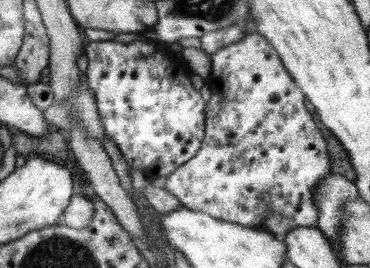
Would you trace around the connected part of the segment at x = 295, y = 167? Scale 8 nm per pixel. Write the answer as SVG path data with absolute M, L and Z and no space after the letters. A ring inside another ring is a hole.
M251 32L246 37L243 37L241 41L213 52L210 58L212 59L211 75L213 75L211 80L215 83L215 87L211 91L215 92L211 94L209 104L205 108L206 124L204 125L204 138L201 147L195 156L182 163L180 167L177 167L176 171L173 171L173 174L166 177L165 189L181 202L181 206L191 211L202 211L212 215L215 219L236 223L243 227L260 227L273 233L286 232L290 228L296 227L316 227L320 211L316 203L314 203L313 190L317 182L321 182L321 179L331 175L331 160L328 154L327 142L324 141L324 135L317 125L316 116L305 108L304 93L299 89L289 72L285 70L285 66L279 59L274 47L269 45L257 32Z

